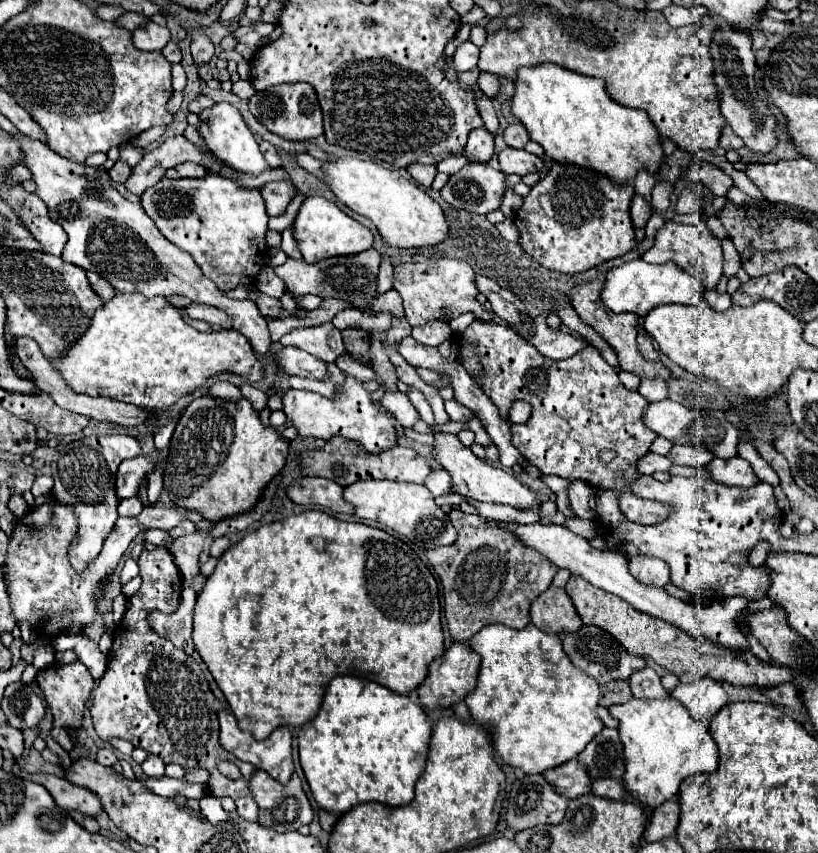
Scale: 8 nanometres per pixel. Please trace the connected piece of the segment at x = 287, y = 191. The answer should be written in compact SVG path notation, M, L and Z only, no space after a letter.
M273 181L273 183L267 183L261 187L261 195L265 199L265 207L267 207L267 213L269 217L277 217L277 215L283 215L289 201L295 197L295 185L293 181Z

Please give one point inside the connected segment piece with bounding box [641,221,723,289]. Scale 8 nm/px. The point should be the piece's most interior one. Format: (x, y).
(694, 248)

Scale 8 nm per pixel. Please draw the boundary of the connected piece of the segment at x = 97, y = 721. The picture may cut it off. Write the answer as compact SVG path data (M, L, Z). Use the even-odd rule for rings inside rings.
M165 547L143 551L139 557L139 575L143 579L137 595L127 599L127 611L113 631L113 647L109 649L107 673L93 689L93 705L89 707L97 735L103 741L113 737L131 741L135 747L143 747L149 753L161 757L167 763L179 763L183 769L205 767L211 771L207 781L209 795L231 797L237 805L237 813L247 821L257 821L259 807L251 797L249 781L255 773L251 763L235 761L233 753L219 745L217 713L221 703L209 689L209 681L201 663L189 659L183 651L159 635L147 623L151 609L173 613L179 607L181 597L181 573L173 561L173 555ZM219 761L233 761L241 769L239 779L227 779L217 771Z

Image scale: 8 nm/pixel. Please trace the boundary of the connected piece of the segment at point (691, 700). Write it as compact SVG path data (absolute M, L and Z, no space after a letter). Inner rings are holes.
M703 677L695 683L681 683L671 691L671 695L681 701L695 719L703 723L709 723L715 713L727 705L727 693L723 685L711 677Z

